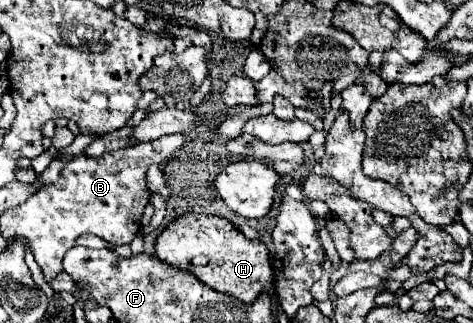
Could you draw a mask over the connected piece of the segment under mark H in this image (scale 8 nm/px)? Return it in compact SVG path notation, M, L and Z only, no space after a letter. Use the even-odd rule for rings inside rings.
M183 214L173 220L155 242L155 256L173 266L195 274L213 290L235 296L241 302L253 302L261 292L273 292L273 272L269 250L261 240L247 240L229 220L207 214ZM207 256L207 264L193 264L193 258Z

